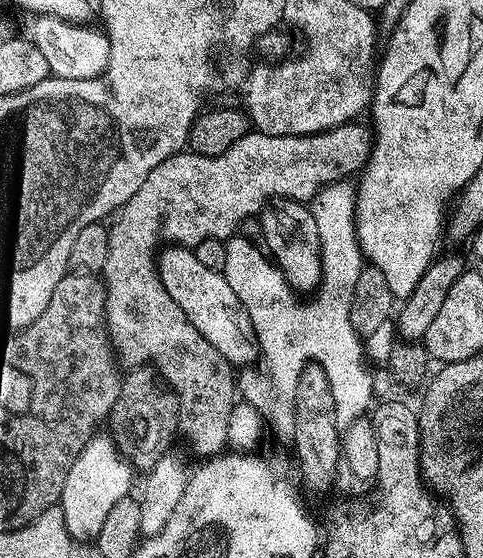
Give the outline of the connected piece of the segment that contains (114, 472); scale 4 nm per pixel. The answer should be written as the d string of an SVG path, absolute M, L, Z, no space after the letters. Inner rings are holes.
M98 438L78 455L70 468L62 491L60 509L62 508L62 520L66 523L65 531L75 541L93 541L97 538L112 508L131 495L135 469L131 461L123 456L118 453L118 448L112 441Z

